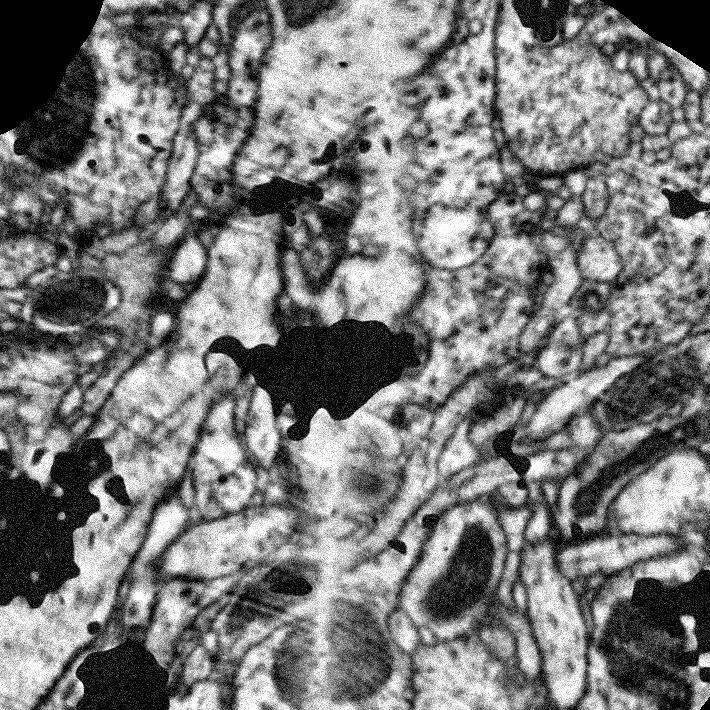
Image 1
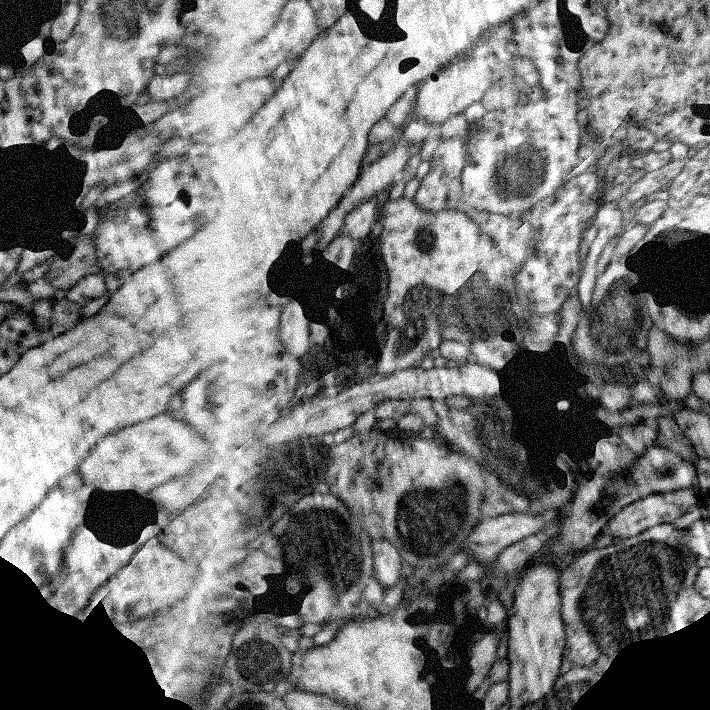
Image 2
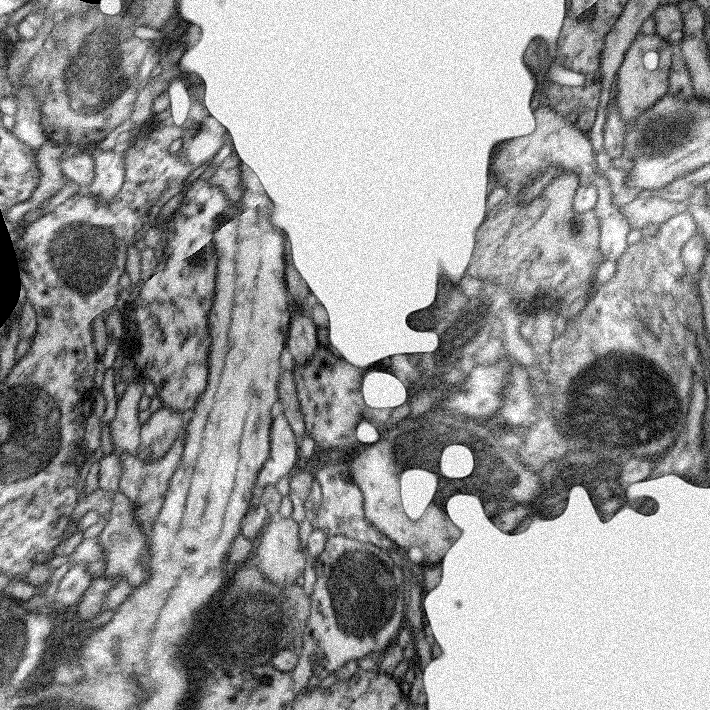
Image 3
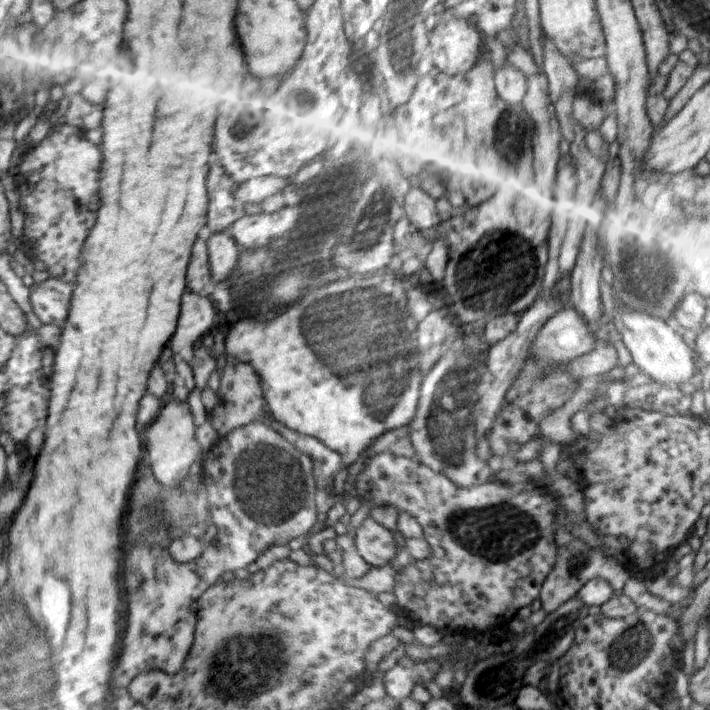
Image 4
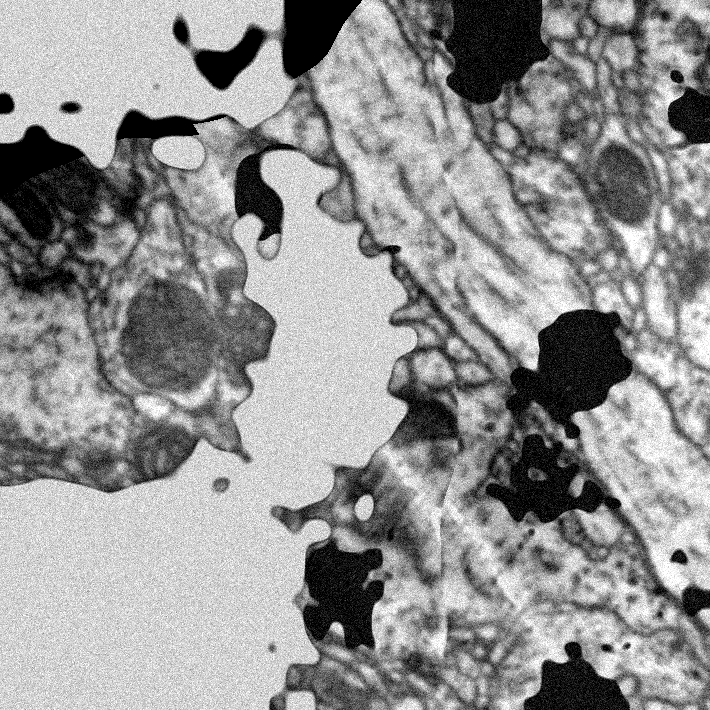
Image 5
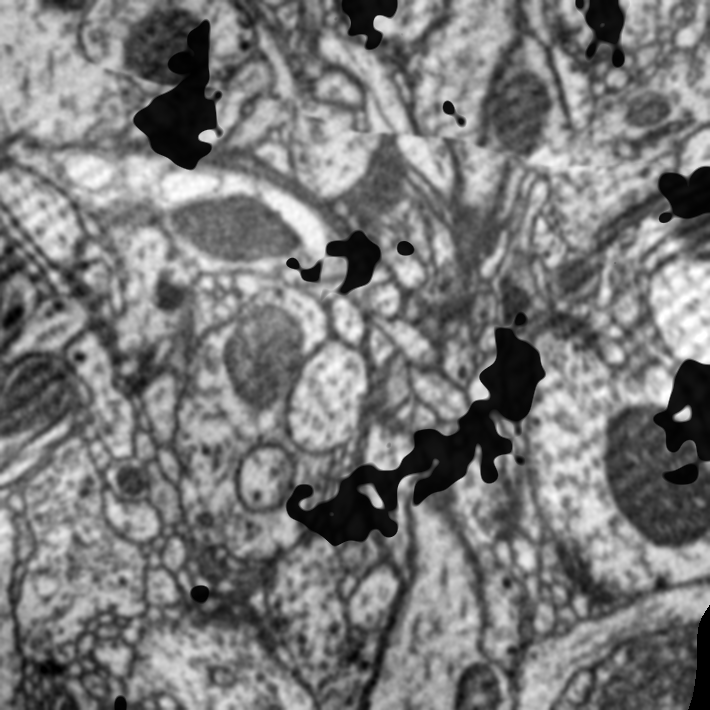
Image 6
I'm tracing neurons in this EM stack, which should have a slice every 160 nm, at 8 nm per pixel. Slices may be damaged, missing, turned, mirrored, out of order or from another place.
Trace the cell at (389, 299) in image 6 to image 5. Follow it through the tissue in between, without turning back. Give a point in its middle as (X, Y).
(433, 367)

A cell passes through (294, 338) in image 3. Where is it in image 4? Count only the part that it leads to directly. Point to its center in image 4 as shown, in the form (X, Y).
(223, 251)

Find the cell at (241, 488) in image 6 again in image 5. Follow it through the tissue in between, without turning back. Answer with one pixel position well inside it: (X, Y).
(524, 556)

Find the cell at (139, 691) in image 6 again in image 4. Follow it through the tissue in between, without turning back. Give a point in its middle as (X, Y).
(275, 647)

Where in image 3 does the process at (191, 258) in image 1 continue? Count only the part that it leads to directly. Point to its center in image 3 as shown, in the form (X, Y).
(159, 433)

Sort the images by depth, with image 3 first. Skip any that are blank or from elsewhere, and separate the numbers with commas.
3, 4, 2, 5, 1, 6

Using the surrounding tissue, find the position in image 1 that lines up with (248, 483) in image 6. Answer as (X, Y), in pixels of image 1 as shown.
(472, 249)

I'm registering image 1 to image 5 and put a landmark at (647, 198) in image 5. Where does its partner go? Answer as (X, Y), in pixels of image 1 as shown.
(67, 277)

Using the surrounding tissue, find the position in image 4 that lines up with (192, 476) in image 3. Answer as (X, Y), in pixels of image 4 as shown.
(88, 343)

